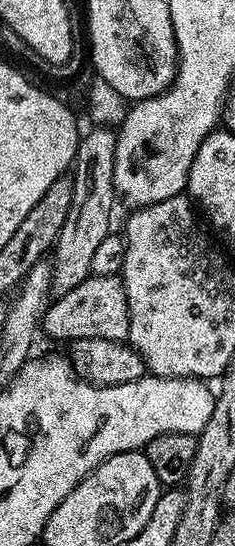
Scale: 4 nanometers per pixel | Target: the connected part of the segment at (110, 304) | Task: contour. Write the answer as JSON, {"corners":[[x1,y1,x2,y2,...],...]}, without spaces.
{"corners":[[92,275,69,292,58,295,43,313,42,333,66,343,76,338,100,338,114,342,127,342,129,332,129,304,125,296,122,277]]}

